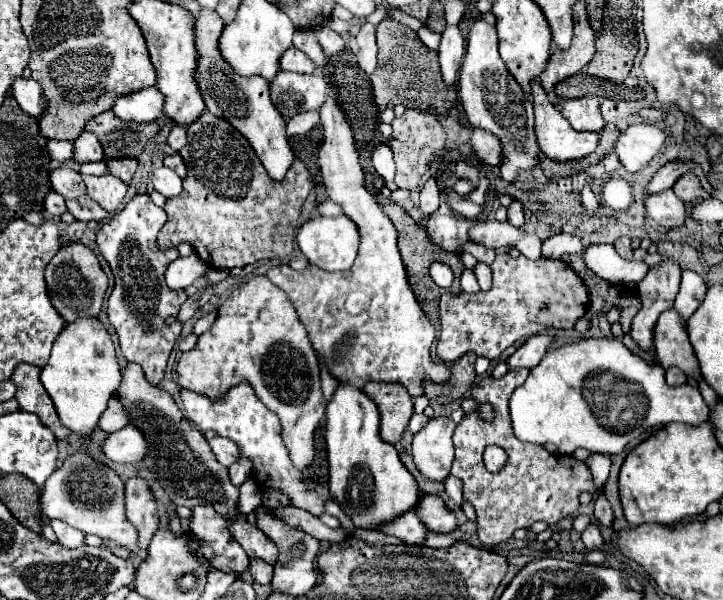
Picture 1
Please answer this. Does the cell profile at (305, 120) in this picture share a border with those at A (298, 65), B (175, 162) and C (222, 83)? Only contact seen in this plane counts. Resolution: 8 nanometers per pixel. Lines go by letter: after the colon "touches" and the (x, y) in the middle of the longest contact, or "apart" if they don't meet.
A: apart
B: apart
C: touches (285, 130)

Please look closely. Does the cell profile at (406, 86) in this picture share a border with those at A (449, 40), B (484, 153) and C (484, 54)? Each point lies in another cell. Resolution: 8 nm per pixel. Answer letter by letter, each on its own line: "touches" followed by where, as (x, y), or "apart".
A: touches (441, 73)
B: apart
C: touches (456, 95)

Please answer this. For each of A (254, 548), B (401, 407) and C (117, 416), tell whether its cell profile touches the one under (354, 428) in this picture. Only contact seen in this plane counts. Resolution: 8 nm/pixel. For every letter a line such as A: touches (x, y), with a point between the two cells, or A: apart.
A: apart
B: touches (380, 417)
C: apart

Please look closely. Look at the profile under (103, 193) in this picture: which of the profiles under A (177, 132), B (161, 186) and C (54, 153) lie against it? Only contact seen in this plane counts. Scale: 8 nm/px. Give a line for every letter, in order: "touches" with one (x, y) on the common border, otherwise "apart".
A: apart
B: apart
C: apart

